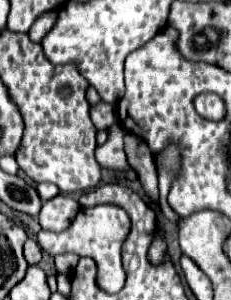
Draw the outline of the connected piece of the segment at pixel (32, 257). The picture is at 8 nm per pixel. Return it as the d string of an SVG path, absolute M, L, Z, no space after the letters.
M27 238L27 242L25 242L25 260L29 264L39 264L41 258L43 258L43 252L41 252L39 244L33 238Z

